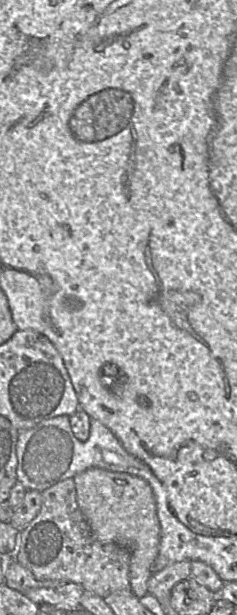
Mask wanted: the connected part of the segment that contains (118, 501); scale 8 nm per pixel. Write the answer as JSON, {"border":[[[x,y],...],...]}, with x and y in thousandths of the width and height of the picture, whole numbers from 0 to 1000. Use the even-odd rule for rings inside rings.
{"border":[[[376,761],[312,776],[329,823],[397,872],[430,881],[489,883],[553,894],[549,958],[582,972],[633,966],[624,948],[679,878],[658,811],[608,779],[523,767]]]}

